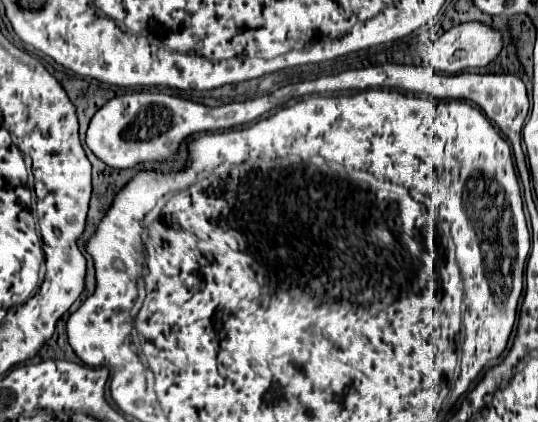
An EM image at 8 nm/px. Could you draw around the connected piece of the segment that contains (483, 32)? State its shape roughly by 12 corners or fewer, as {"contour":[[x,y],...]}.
{"contour":[[482,22],[444,32],[424,64],[446,74],[498,58],[502,34]]}

